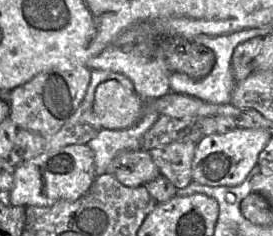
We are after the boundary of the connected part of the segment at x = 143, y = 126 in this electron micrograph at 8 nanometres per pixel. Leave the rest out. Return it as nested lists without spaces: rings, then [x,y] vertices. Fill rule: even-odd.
[[[143,103],[142,119],[134,126],[122,130],[102,128],[97,136],[87,143],[94,153],[96,177],[107,173],[109,164],[120,152],[140,149],[144,134],[159,115],[157,112],[148,112],[148,107]]]

